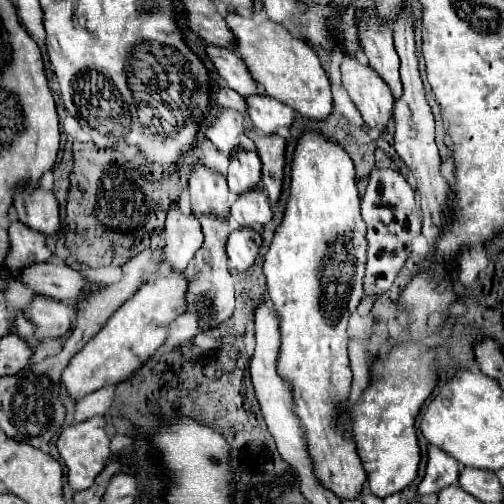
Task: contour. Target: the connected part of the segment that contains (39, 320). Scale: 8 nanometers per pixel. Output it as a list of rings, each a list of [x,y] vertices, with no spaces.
[[[34,296],[26,318],[36,324],[36,336],[64,336],[72,328],[72,316],[76,308],[48,296]]]

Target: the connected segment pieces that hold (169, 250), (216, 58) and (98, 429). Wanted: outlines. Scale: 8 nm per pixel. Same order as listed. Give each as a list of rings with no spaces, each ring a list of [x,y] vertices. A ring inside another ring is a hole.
[[[174,204],[168,212],[164,234],[164,264],[168,264],[172,270],[184,272],[204,240],[200,222],[194,214],[182,214],[180,206]]]
[[[212,44],[206,46],[206,52],[208,52],[212,64],[216,66],[218,74],[228,82],[228,86],[232,90],[236,90],[244,98],[252,96],[252,94],[264,94],[264,92],[260,92],[256,80],[248,72],[248,66],[242,62],[242,58],[236,52],[230,52],[226,48],[218,48]]]
[[[94,416],[80,424],[68,426],[58,440],[60,456],[68,466],[68,482],[74,490],[86,490],[94,484],[94,478],[102,472],[106,458],[110,456],[110,436],[106,432],[104,416]]]

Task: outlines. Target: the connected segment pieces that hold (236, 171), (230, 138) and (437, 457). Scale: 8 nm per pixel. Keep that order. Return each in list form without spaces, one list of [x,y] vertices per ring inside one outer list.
[[[240,150],[230,160],[230,170],[228,170],[230,192],[244,194],[244,192],[256,190],[260,186],[260,174],[262,174],[262,162],[258,154]]]
[[[222,108],[220,118],[206,132],[212,144],[228,158],[232,158],[242,148],[240,144],[242,134],[244,134],[244,118],[240,112],[230,108]]]
[[[430,446],[426,476],[418,484],[418,494],[440,492],[442,488],[456,484],[458,476],[460,476],[460,464],[452,456],[448,456],[446,452],[438,450],[436,446]]]

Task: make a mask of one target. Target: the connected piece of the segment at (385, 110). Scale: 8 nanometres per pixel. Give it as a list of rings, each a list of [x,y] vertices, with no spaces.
[[[344,56],[340,68],[342,84],[356,108],[360,110],[364,124],[368,128],[378,128],[380,134],[384,134],[394,110],[394,98],[386,82],[380,82],[376,72],[366,66],[362,58]]]

